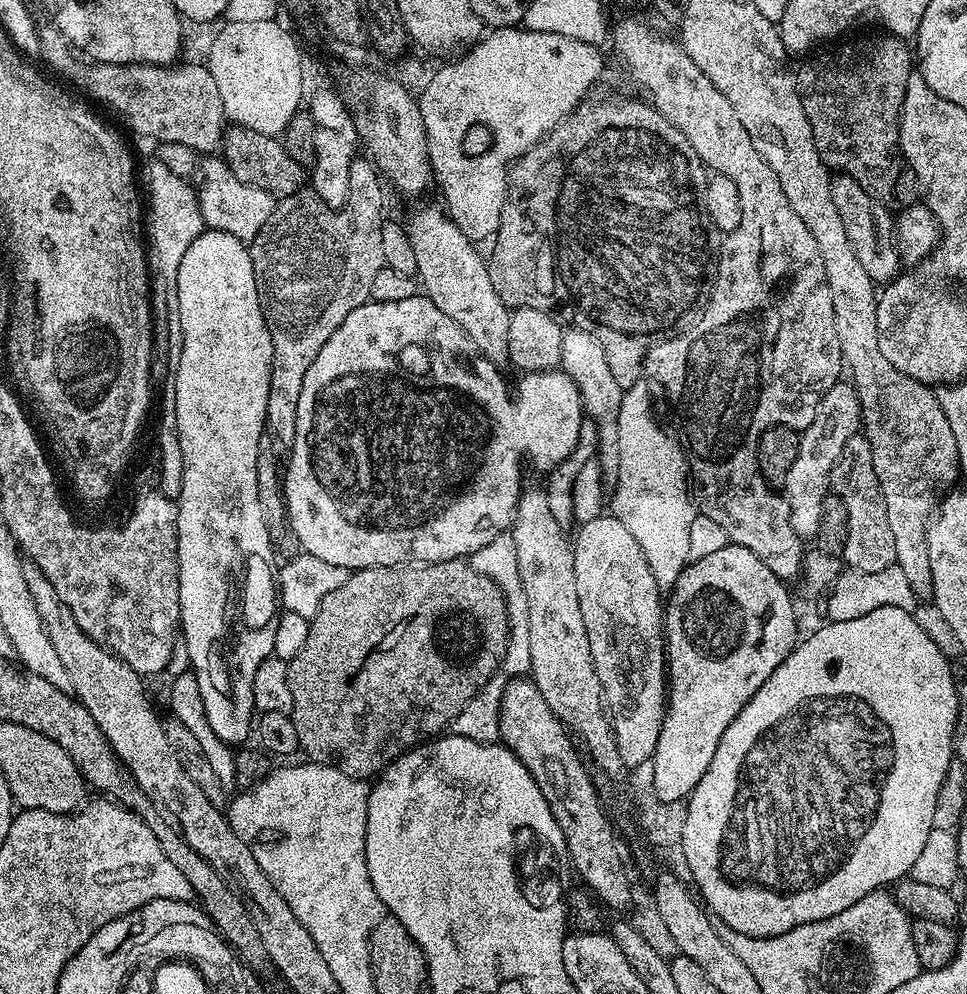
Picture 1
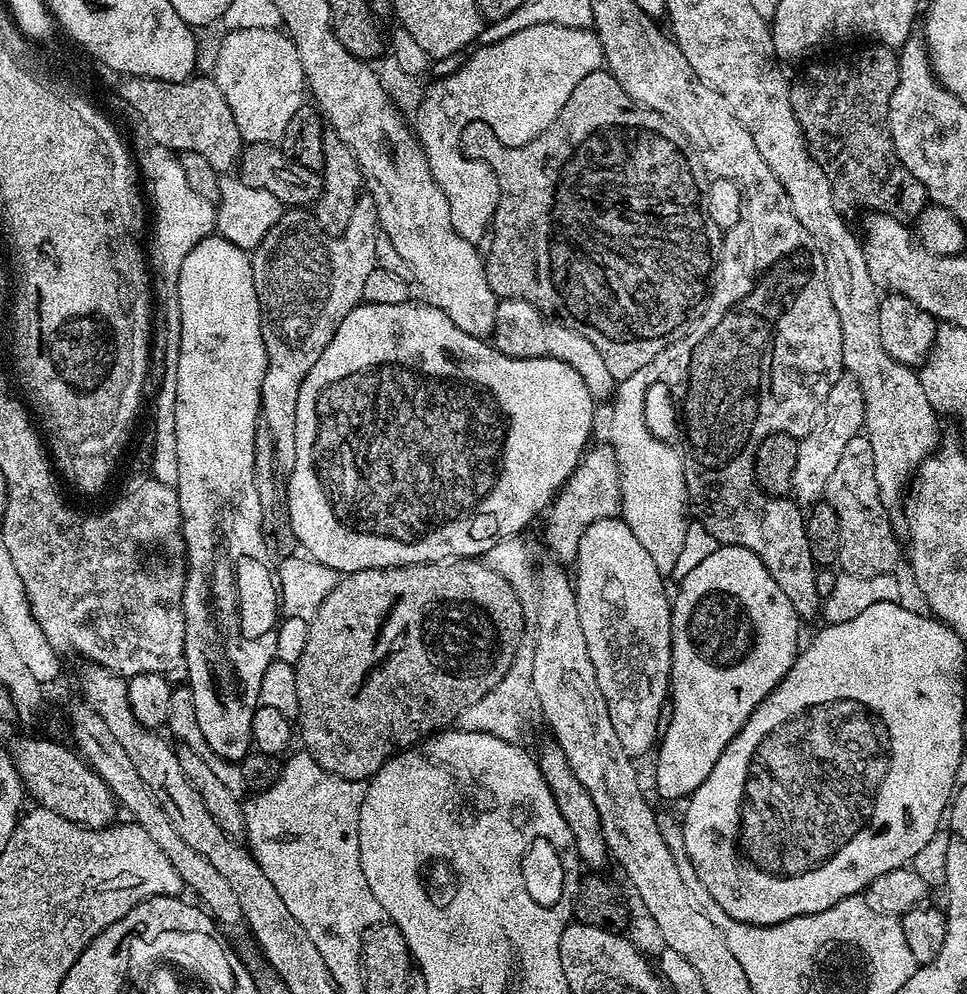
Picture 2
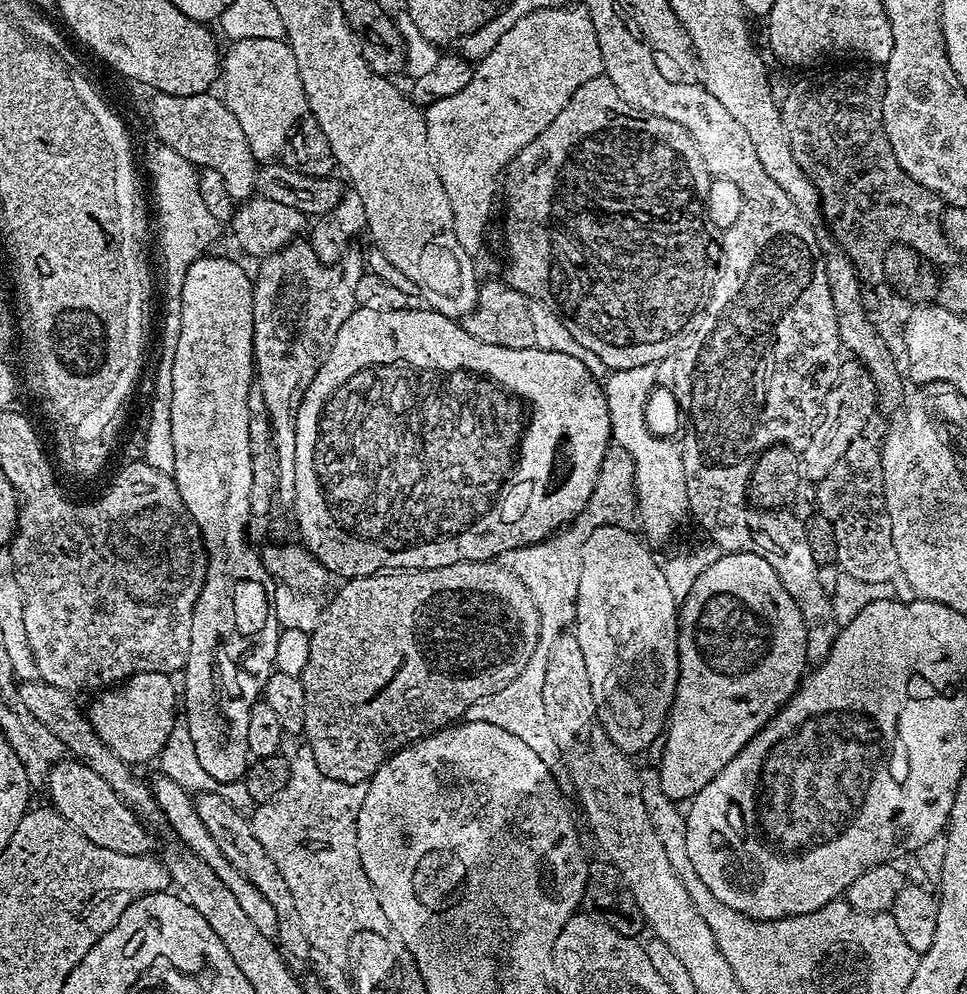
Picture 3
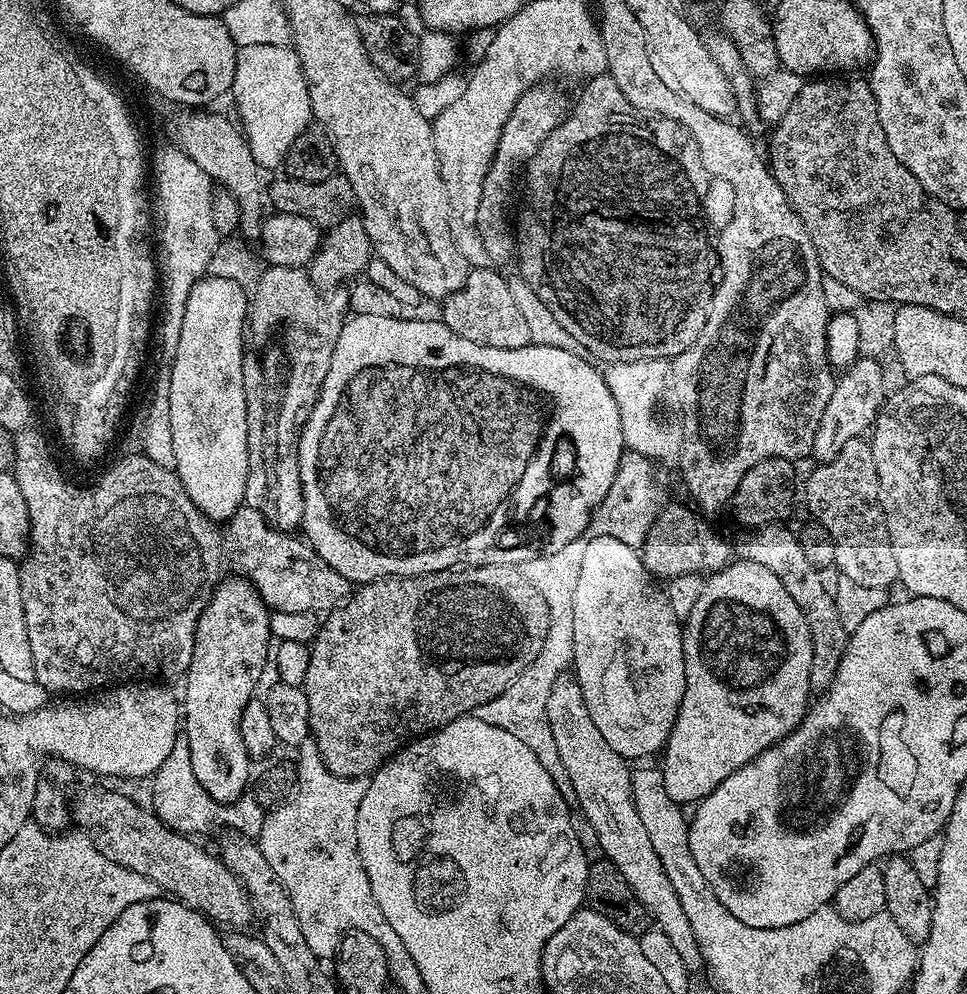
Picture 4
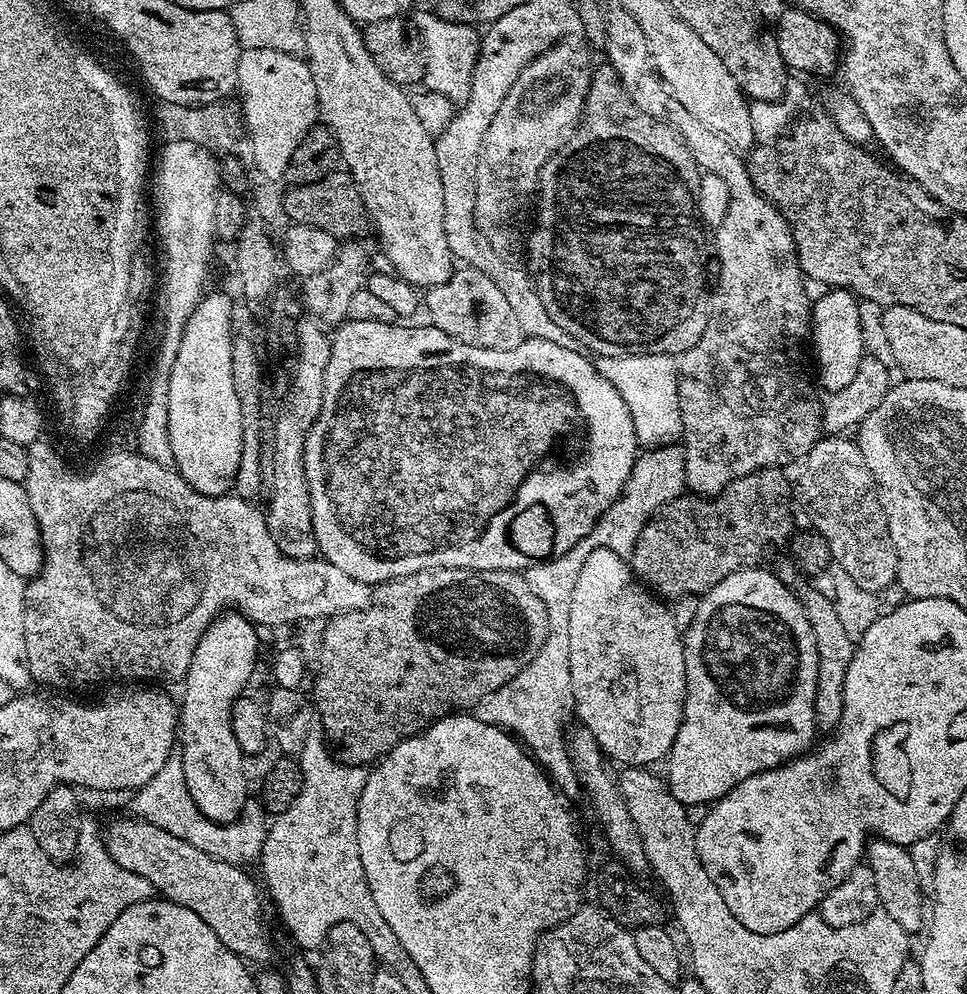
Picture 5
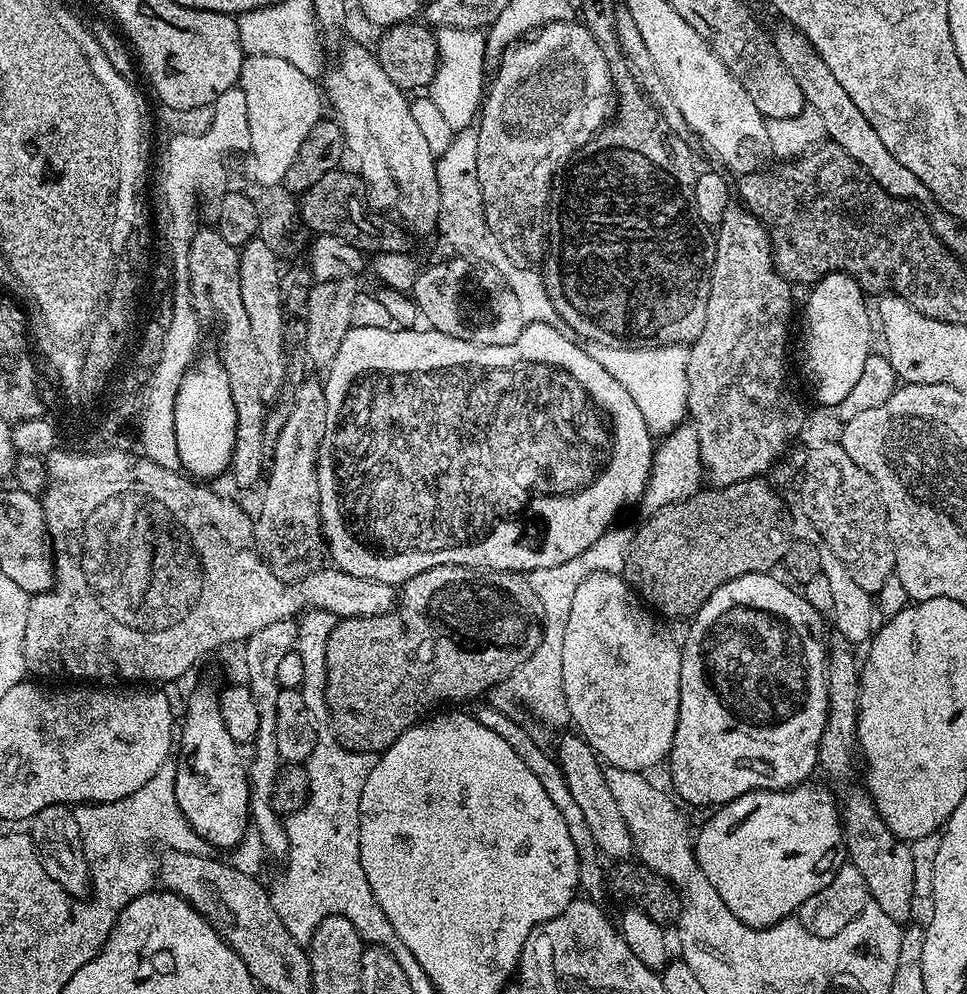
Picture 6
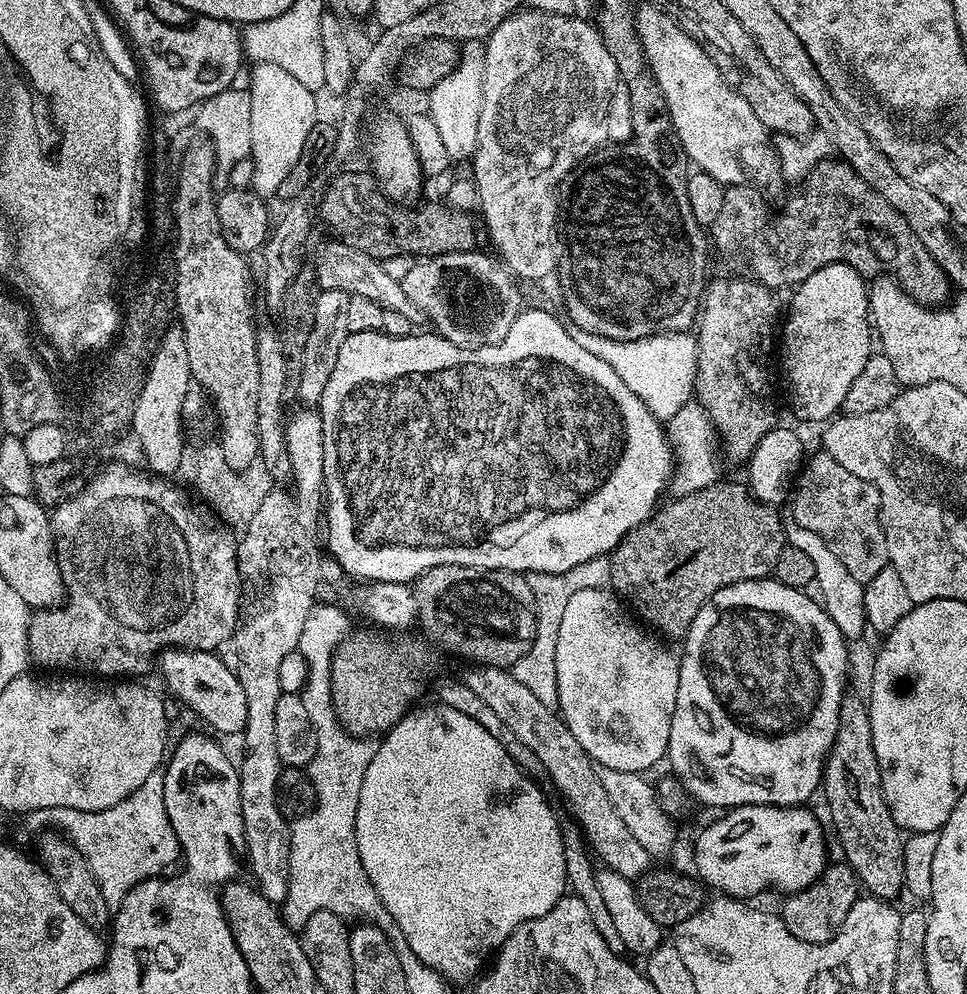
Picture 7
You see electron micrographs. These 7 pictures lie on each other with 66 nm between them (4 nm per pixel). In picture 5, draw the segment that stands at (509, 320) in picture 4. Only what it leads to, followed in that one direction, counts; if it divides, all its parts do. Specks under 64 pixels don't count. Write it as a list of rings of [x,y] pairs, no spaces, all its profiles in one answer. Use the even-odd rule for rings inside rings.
[[[457,267],[449,280],[435,284],[423,293],[422,304],[425,309],[428,307],[431,327],[450,334],[450,338],[466,346],[478,346],[482,350],[514,350],[514,346],[526,339],[514,309],[494,283],[494,278],[477,268]]]

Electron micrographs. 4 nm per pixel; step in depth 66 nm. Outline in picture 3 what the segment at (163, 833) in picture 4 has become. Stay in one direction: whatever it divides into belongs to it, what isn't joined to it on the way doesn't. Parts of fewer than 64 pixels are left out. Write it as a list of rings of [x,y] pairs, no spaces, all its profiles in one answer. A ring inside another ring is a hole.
[[[63,758],[53,766],[48,774],[47,794],[53,800],[55,812],[90,842],[131,856],[143,856],[153,851],[154,836],[144,821],[132,813],[130,806],[126,806],[122,798],[118,798],[118,794],[114,794],[114,790],[110,790],[94,770],[90,770],[90,766],[79,760]]]

